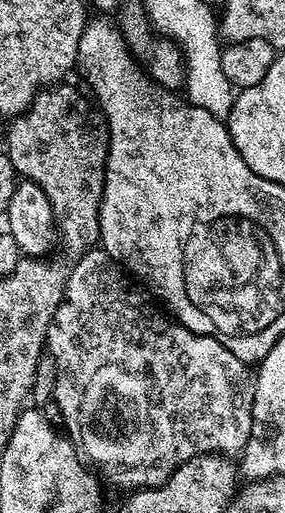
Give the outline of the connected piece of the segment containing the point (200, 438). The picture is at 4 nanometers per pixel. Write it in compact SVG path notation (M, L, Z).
M93 247L82 256L75 258L74 264L68 271L64 297L56 309L52 326L48 328L46 342L47 352L51 353L52 357L60 357L60 370L57 371L57 377L60 378L60 399L57 403L61 408L62 425L67 436L74 439L79 452L93 466L101 465L104 468L105 474L103 473L103 476L105 478L108 476L114 484L128 489L124 491L163 485L178 466L205 453L239 454L243 450L244 444L248 442L248 436L252 430L252 404L256 390L253 370L245 361L235 357L226 347L222 347L222 343L218 343L218 339L207 337L201 333L192 333L185 325L169 319L163 312L160 314L154 306L147 305L140 298L139 291L132 289L131 283L133 284L126 276L125 270L102 247Z

